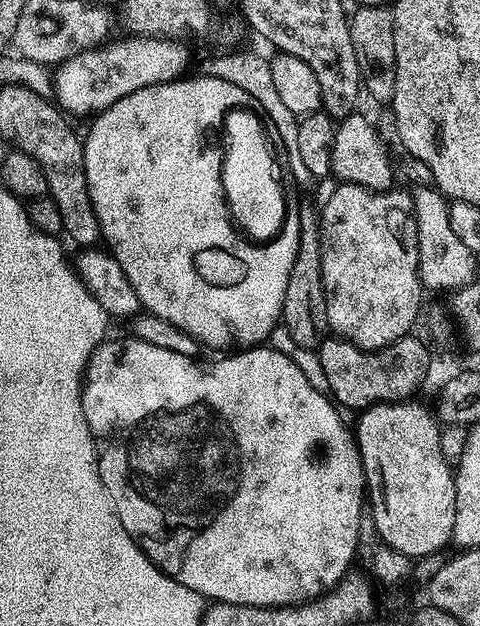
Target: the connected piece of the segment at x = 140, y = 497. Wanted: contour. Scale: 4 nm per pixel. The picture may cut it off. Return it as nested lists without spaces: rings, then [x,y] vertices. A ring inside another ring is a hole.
[[[128,335],[125,341],[112,340],[105,340],[89,361],[84,377],[83,411],[92,440],[96,442],[100,478],[114,503],[114,511],[124,530],[136,540],[157,569],[209,602],[259,609],[278,609],[315,601],[345,580],[347,573],[344,572],[351,567],[352,561],[357,560],[360,518],[366,509],[366,486],[360,448],[356,445],[353,430],[340,422],[341,410],[321,390],[312,386],[310,379],[298,371],[289,357],[270,347],[248,347],[221,356],[224,357],[221,361],[211,365],[205,359],[154,347],[154,343],[139,341],[135,335]]]

